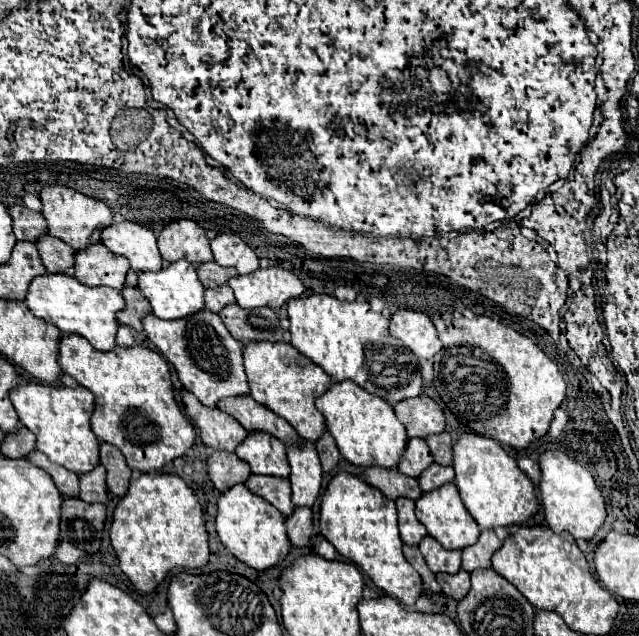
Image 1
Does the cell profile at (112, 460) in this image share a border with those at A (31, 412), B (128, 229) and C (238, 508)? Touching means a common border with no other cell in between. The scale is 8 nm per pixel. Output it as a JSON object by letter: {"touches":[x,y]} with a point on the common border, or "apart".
{"A":{"touches":[98,452]},"B":"apart","C":"apart"}

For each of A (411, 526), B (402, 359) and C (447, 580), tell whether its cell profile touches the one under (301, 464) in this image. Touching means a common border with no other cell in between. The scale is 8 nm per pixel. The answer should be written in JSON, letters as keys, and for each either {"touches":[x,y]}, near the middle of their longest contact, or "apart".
{"A":"apart","B":"apart","C":"apart"}

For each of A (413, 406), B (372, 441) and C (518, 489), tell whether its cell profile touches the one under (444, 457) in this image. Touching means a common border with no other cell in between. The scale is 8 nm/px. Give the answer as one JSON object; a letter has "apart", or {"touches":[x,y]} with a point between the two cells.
{"A":{"touches":[434,434]},"B":"apart","C":{"touches":[451,453]}}

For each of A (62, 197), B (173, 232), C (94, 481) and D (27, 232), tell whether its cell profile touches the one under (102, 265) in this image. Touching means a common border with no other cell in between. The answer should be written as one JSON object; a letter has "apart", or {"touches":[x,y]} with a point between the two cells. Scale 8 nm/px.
{"A":{"touches":[88,246]},"B":"apart","C":"apart","D":"apart"}

